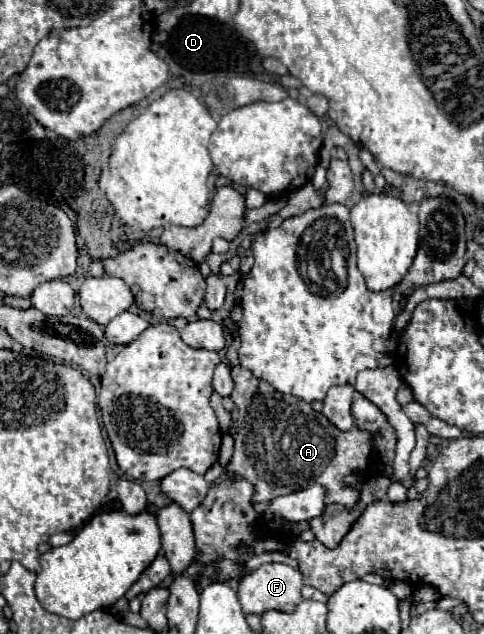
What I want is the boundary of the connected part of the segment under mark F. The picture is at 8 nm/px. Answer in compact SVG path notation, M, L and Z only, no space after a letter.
M266 563L266 565L260 565L256 571L242 577L240 587L238 587L238 599L240 599L244 613L262 615L272 609L292 613L296 605L302 601L302 595L300 595L302 587L304 583L302 583L302 575L298 573L298 569L284 565L284 563Z

